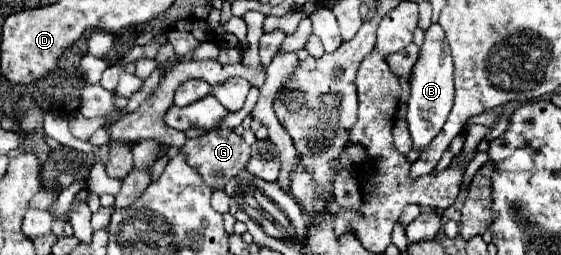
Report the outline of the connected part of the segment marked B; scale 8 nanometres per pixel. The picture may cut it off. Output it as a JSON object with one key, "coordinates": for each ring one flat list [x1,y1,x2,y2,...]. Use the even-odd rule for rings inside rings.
{"coordinates":[[433,24,425,30,425,42,419,48,419,58,411,70,409,86,411,86,411,98,407,104,406,116,408,129,413,138,413,148,425,150,443,128,453,106,453,60,451,50,447,46,447,38,439,24],[415,130,431,130,431,134]]}

